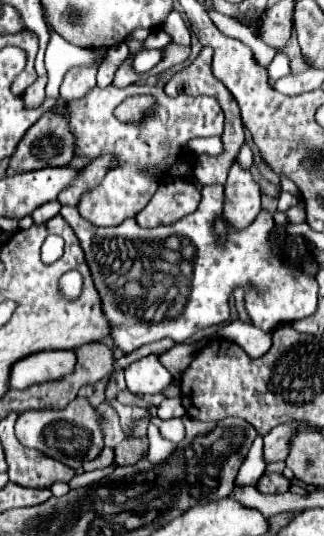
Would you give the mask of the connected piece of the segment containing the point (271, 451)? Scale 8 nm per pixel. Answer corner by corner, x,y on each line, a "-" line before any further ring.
297,421
285,423
285,425
277,425
275,429
271,429
265,435
265,447
263,447
263,459
265,459
265,463
283,461
287,457
289,437
291,437
295,425
297,425

